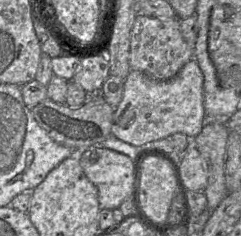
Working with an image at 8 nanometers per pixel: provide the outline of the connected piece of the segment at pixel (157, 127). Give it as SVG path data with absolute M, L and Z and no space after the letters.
M192 58L176 76L164 81L154 80L140 71L130 70L124 80L121 102L113 113L111 134L128 144L141 146L175 133L183 133L189 139L194 139L206 122L203 74L197 61Z

